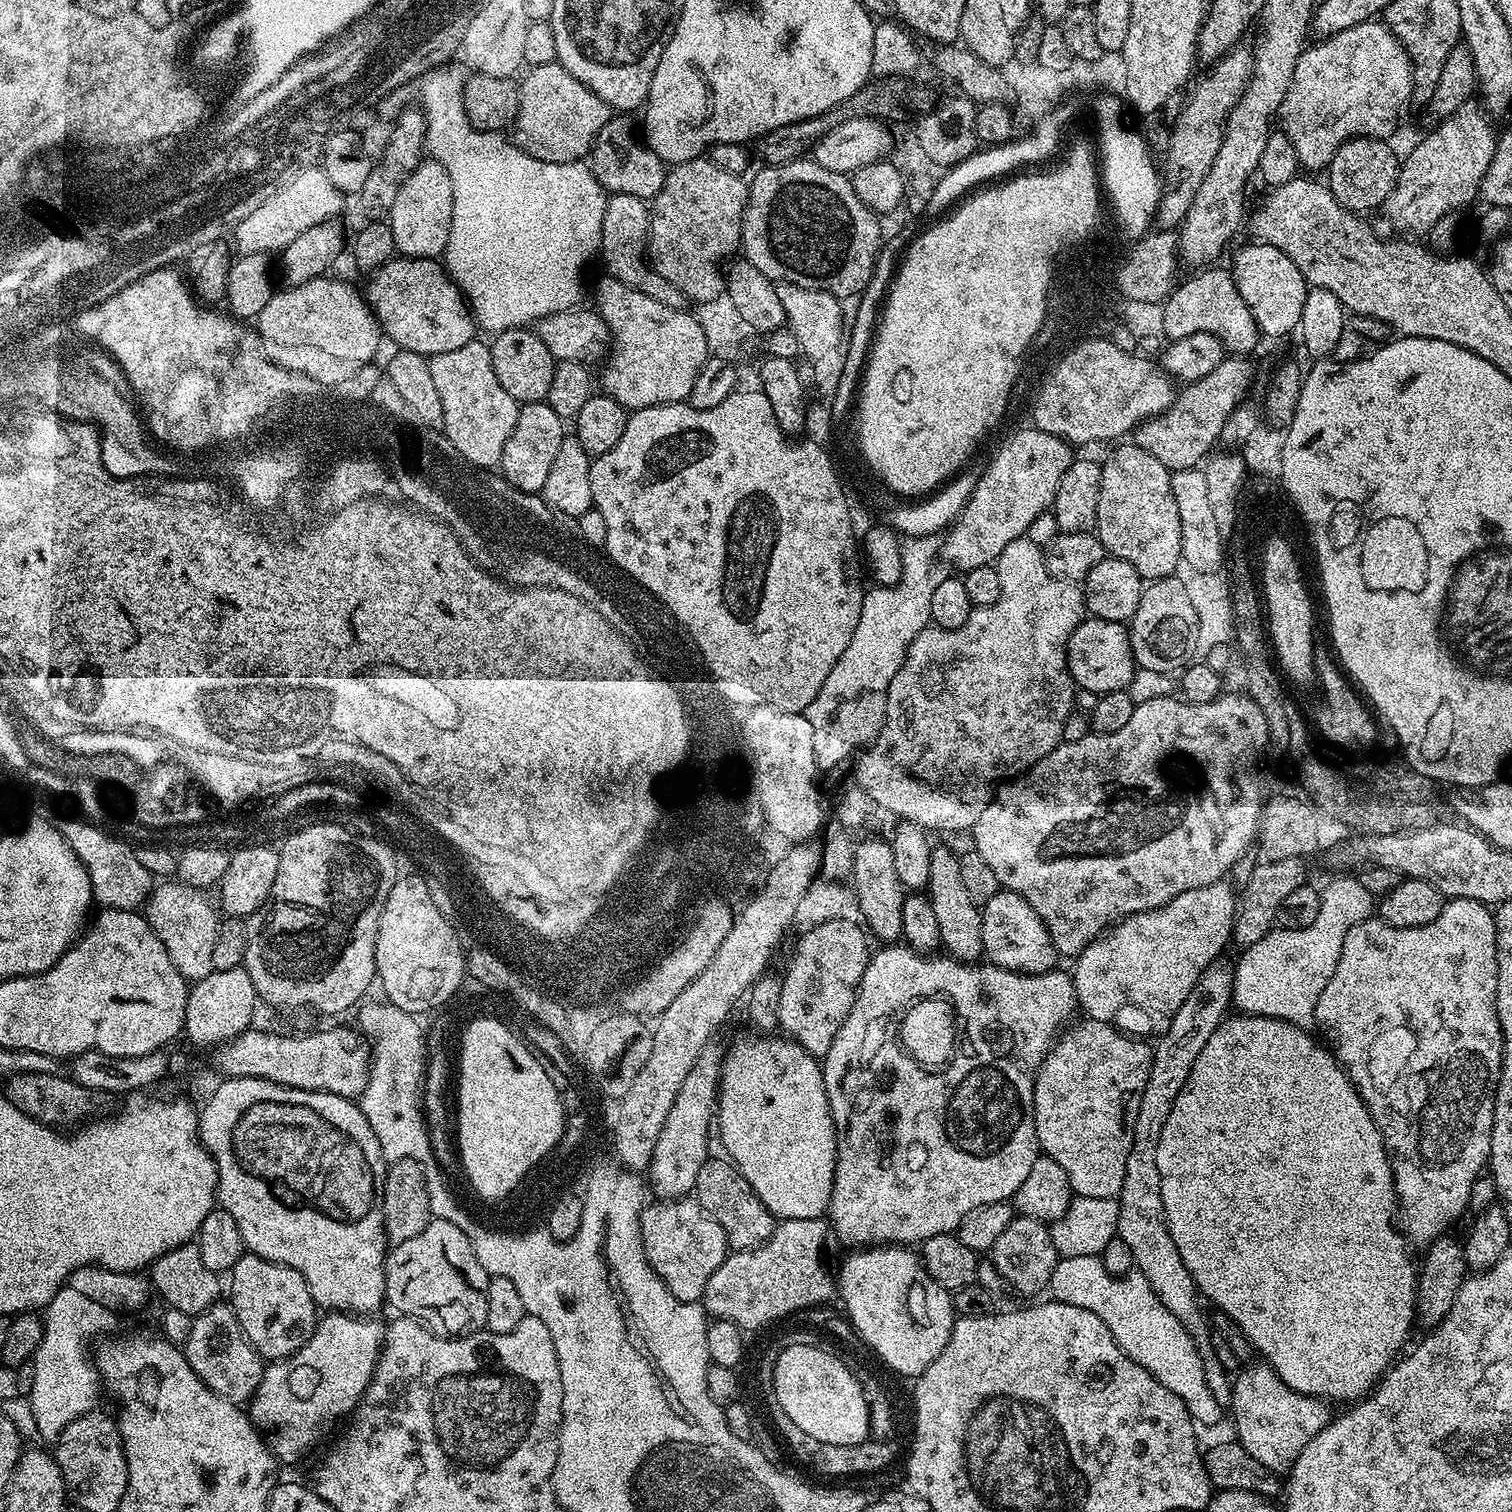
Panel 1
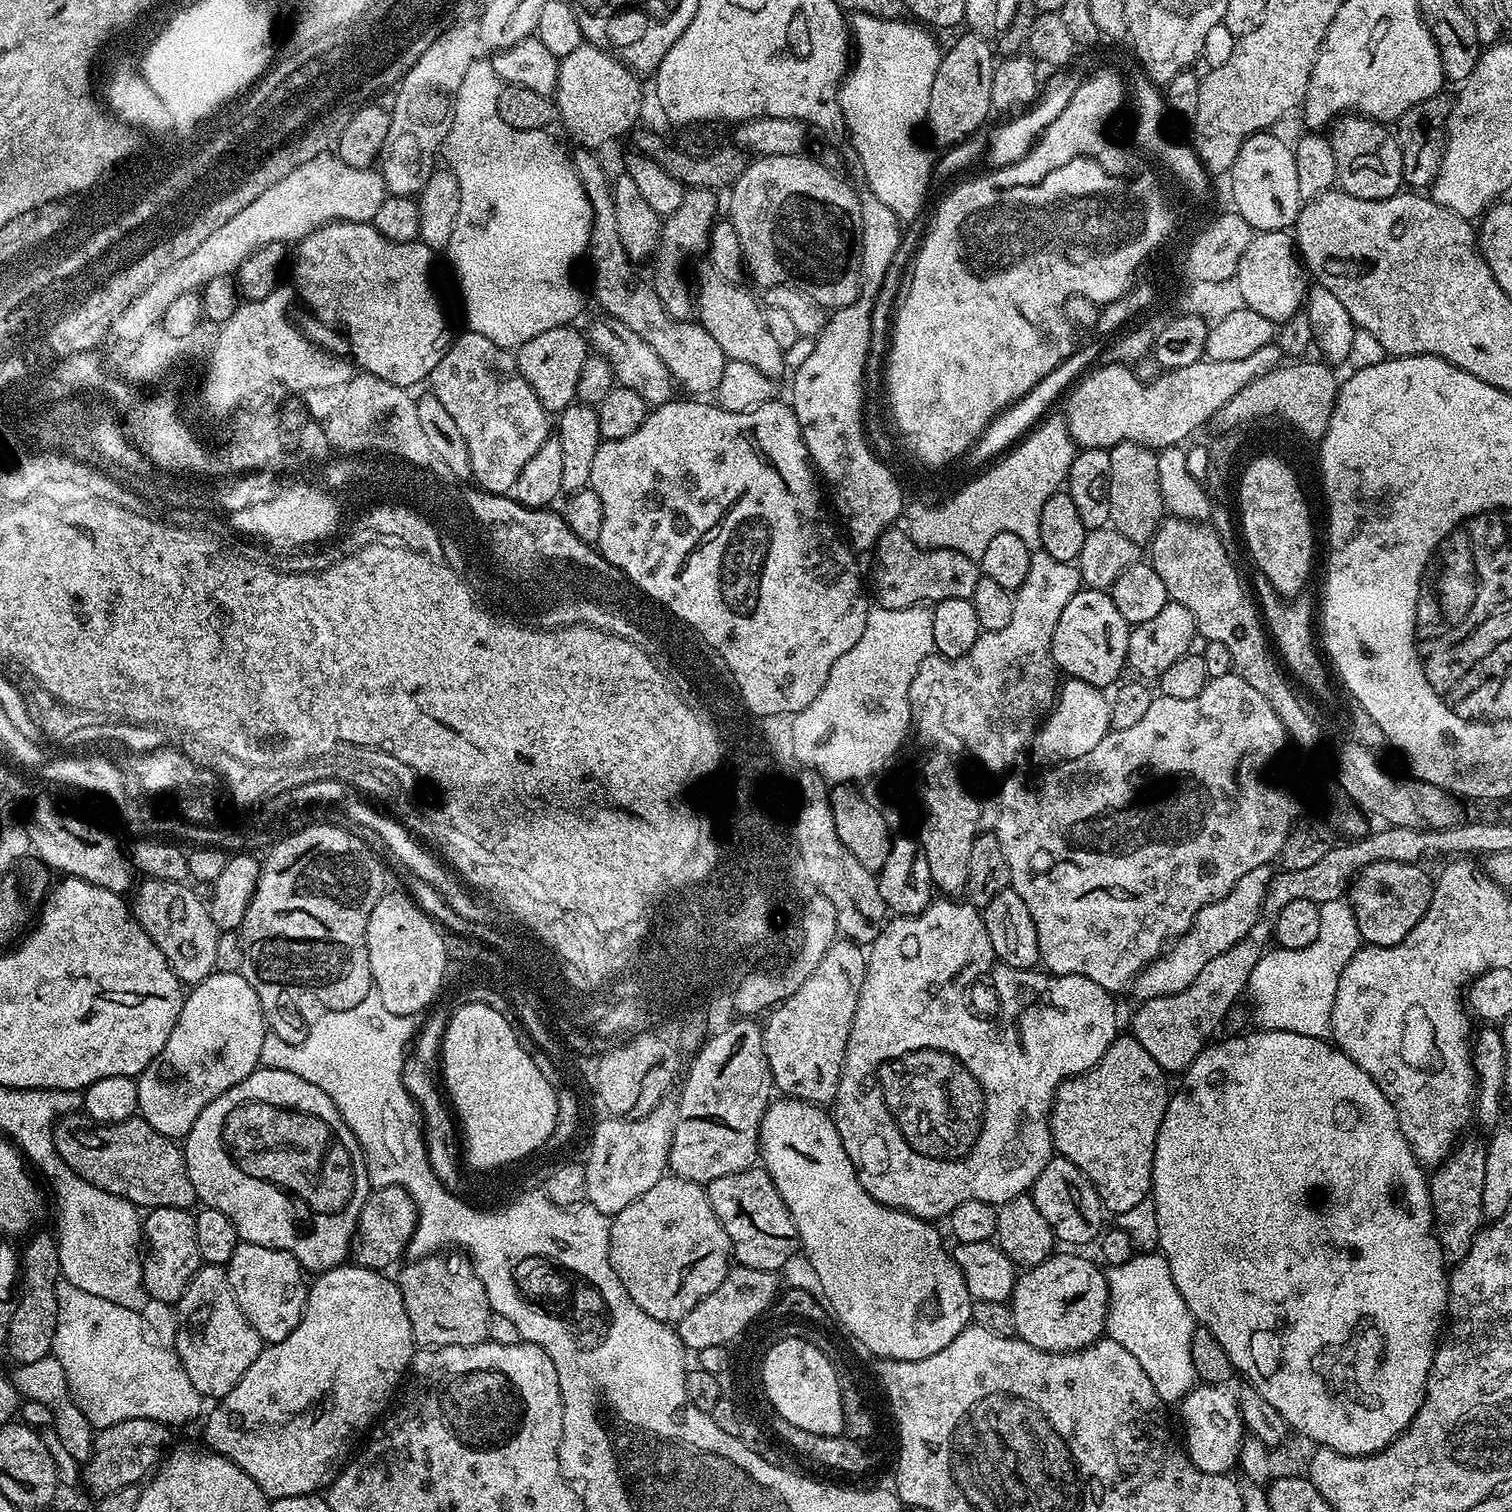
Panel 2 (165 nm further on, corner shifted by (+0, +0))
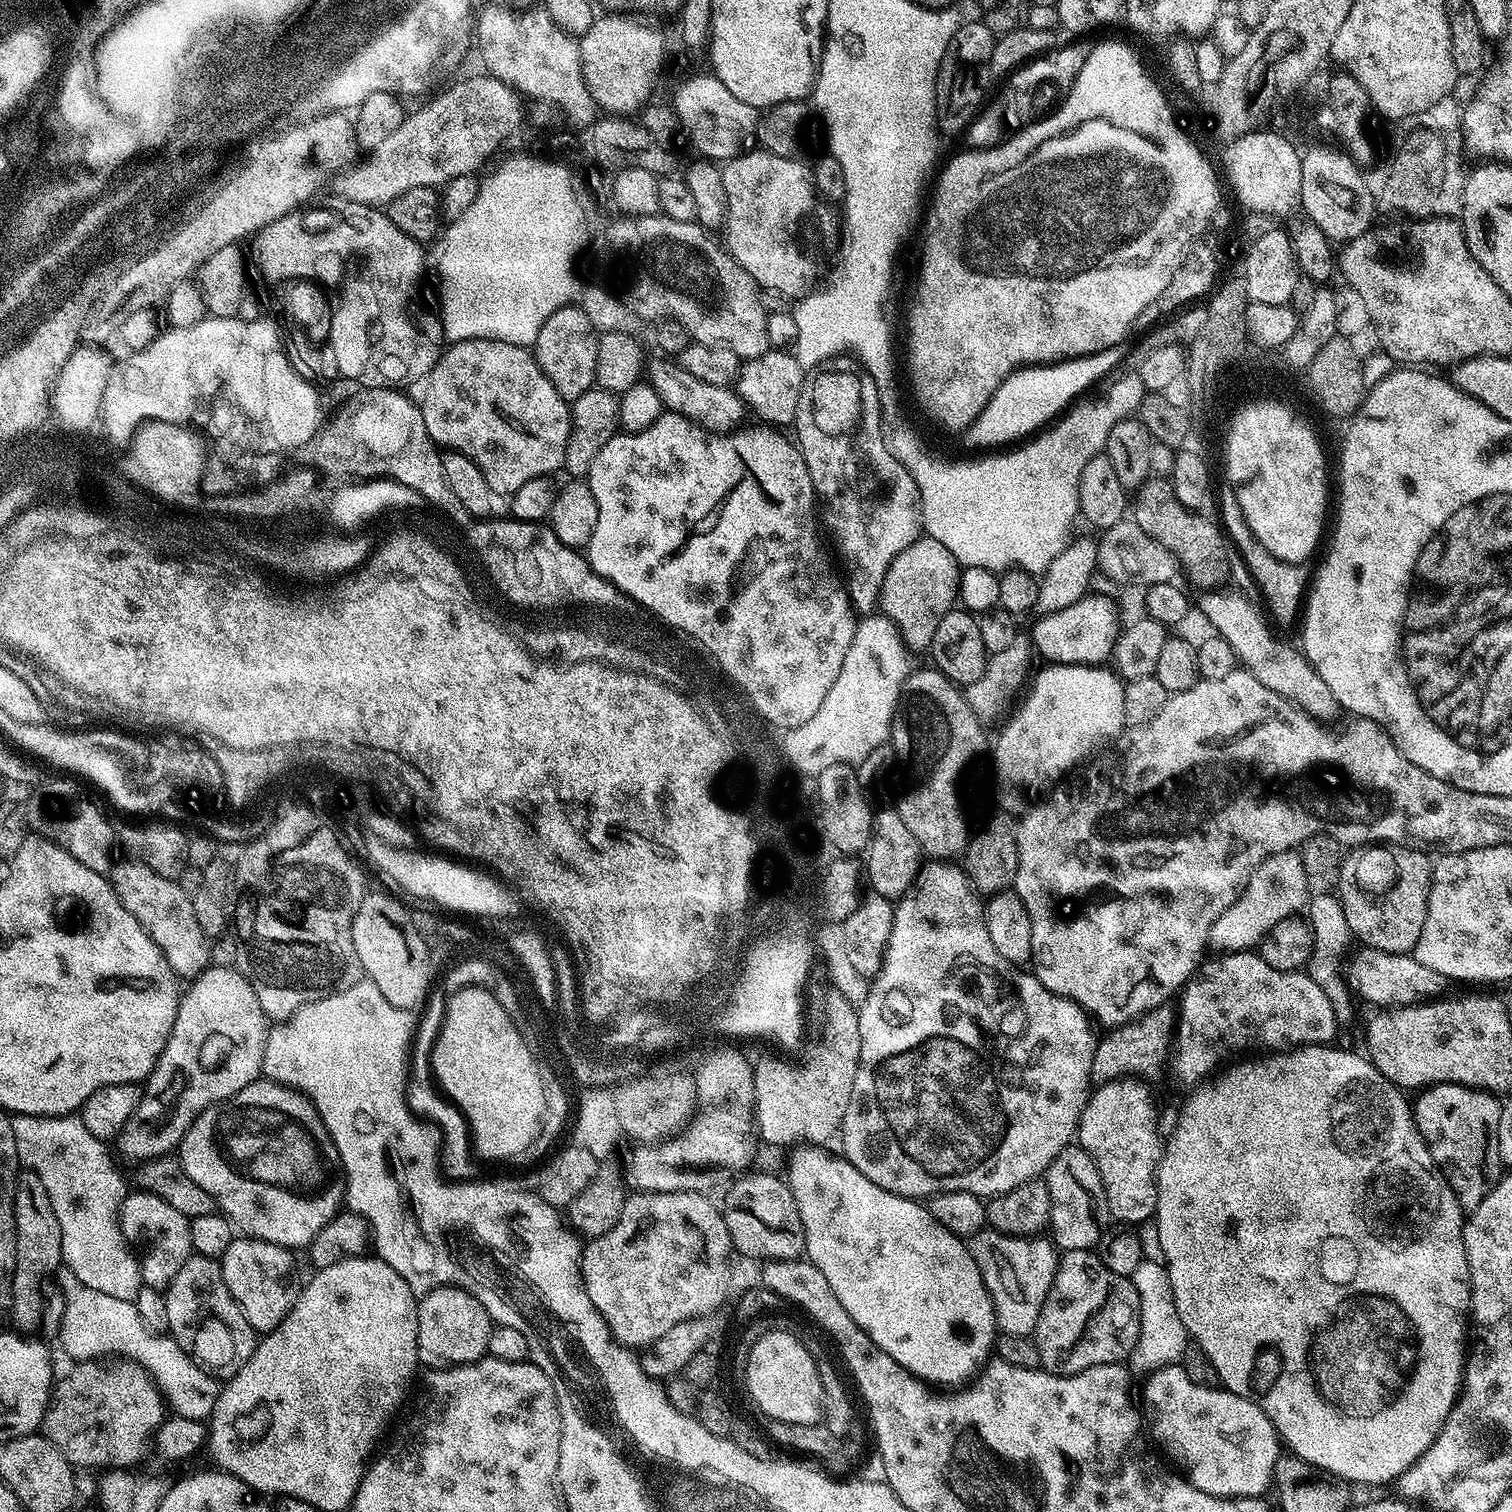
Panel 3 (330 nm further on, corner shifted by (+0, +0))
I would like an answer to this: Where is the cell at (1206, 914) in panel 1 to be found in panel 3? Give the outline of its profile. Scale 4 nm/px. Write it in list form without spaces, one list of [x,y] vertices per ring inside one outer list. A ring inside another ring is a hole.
[[[1299,851],[1283,852],[1274,854],[1254,870],[1250,882],[1244,887],[1244,893],[1218,918],[1210,934],[1209,945],[1213,949],[1224,952],[1243,952],[1252,950],[1259,945],[1262,937],[1282,918],[1303,913],[1310,899],[1310,889],[1306,866],[1300,857]]]

